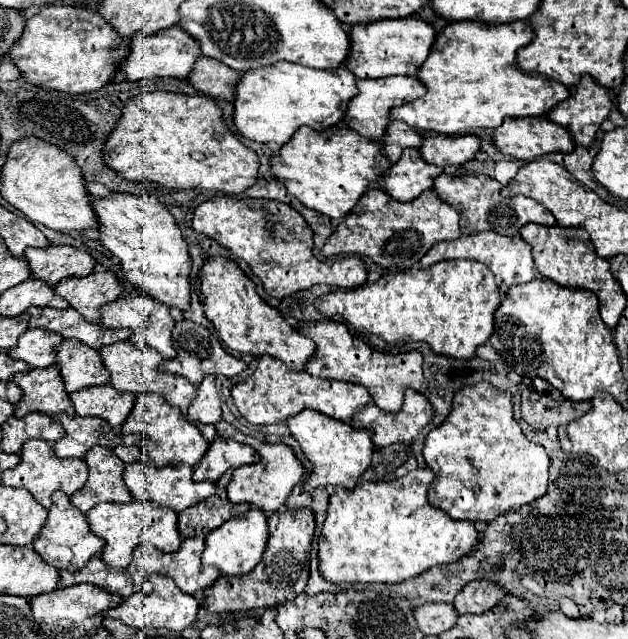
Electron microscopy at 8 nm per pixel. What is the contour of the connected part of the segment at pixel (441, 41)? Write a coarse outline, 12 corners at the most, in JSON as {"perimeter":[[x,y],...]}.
{"perimeter":[[528,21],[450,23],[392,119],[440,135],[546,115],[570,97],[520,71]]}

